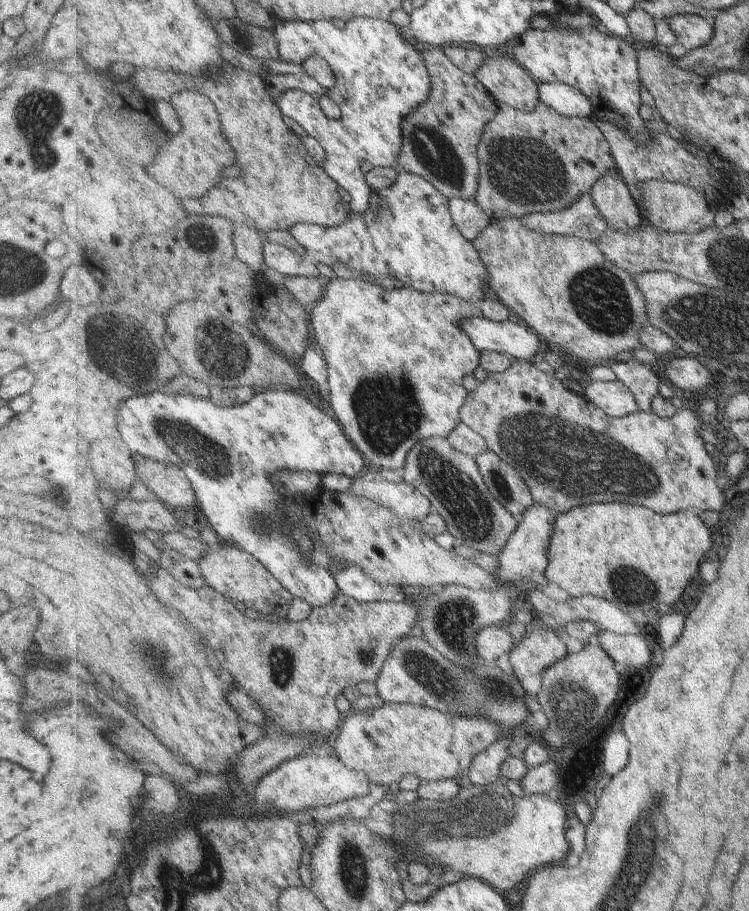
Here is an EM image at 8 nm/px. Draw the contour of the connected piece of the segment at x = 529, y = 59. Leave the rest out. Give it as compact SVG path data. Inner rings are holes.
M563 11L548 17L554 25L549 29L527 29L512 46L512 57L526 68L541 85L563 83L583 91L592 104L592 118L619 127L636 143L645 147L654 134L639 114L641 78L637 46L605 30L591 12Z

